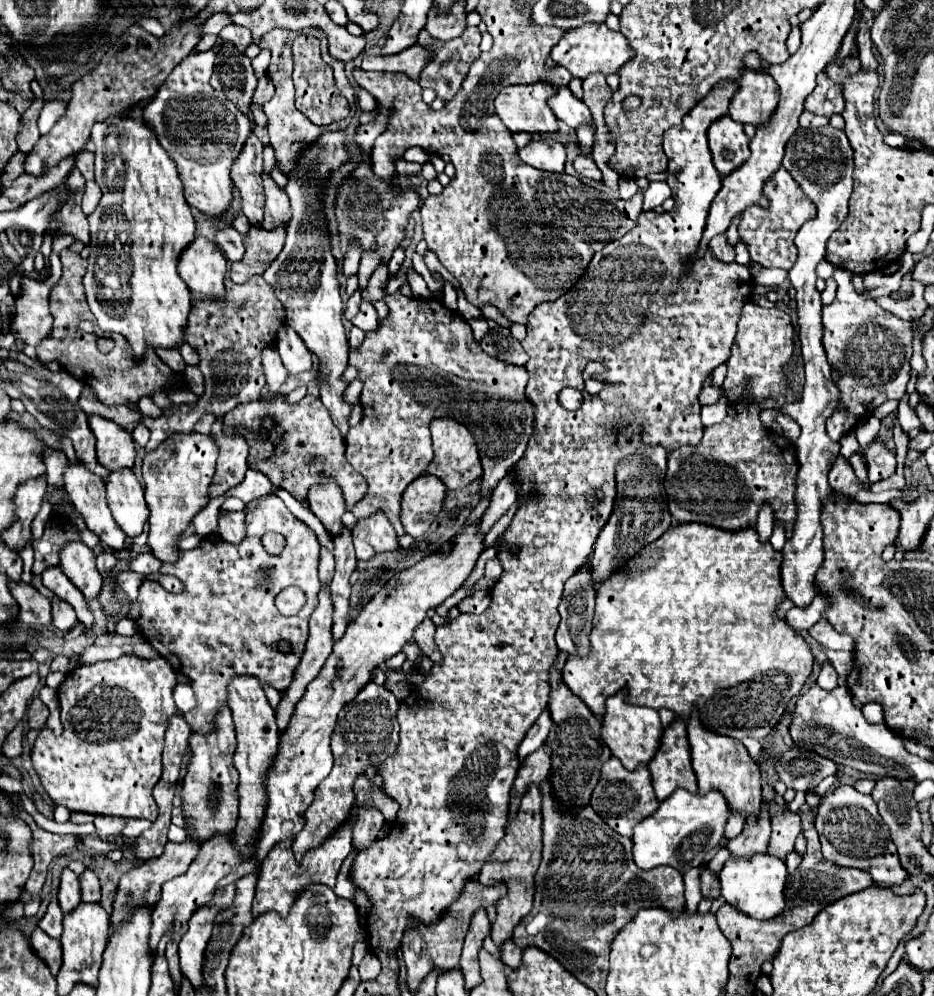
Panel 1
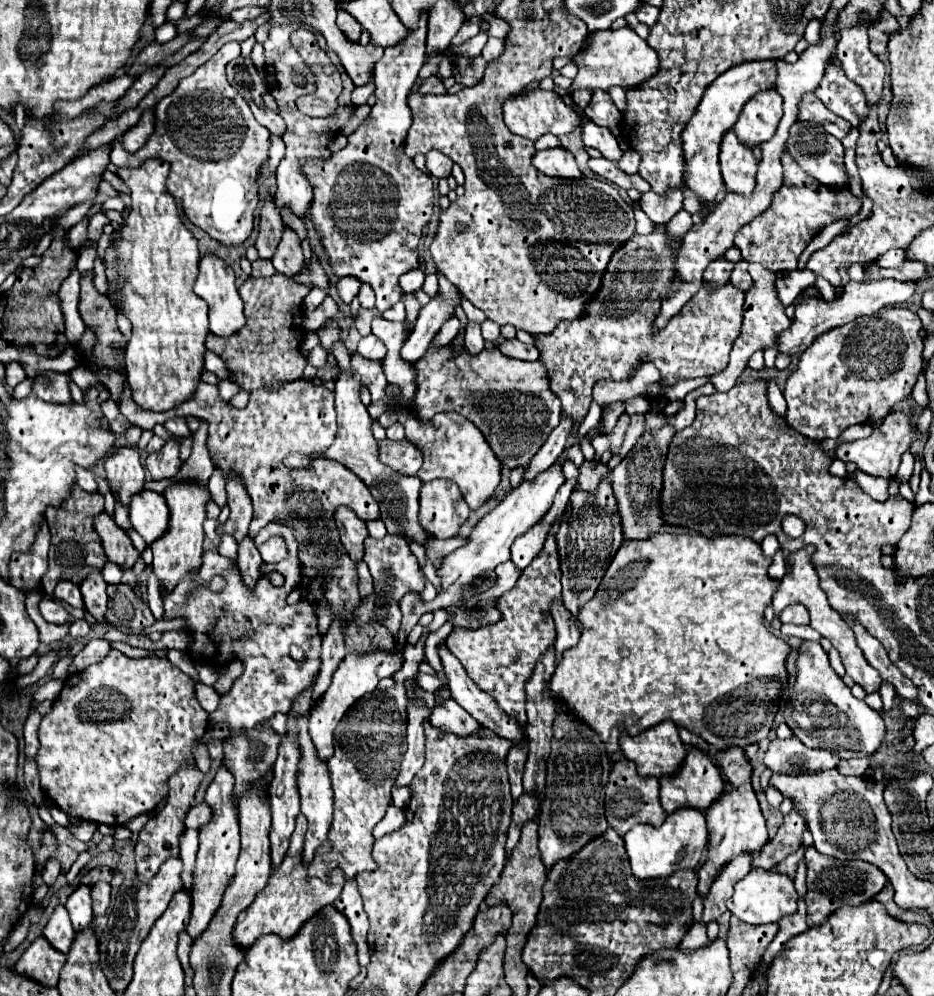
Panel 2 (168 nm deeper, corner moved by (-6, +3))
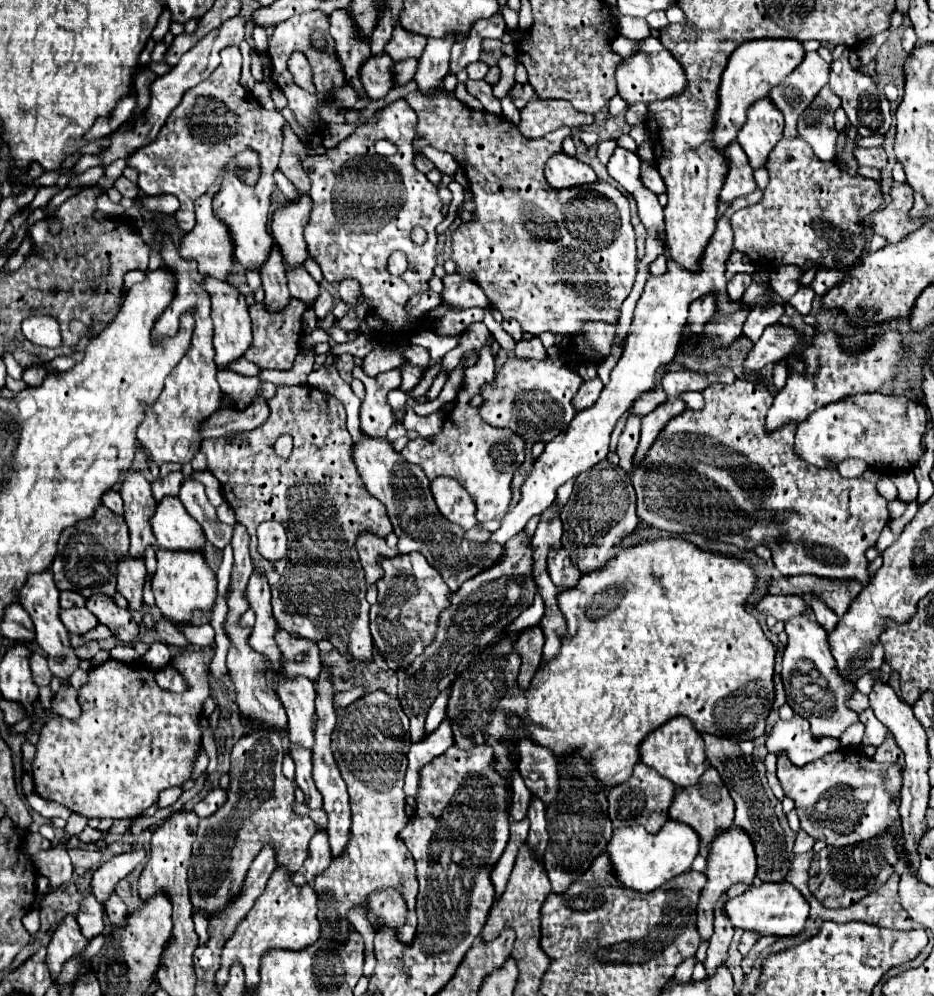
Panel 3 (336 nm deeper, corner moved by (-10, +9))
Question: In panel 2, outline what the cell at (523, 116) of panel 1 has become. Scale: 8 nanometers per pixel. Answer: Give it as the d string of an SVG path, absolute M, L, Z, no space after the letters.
M534 88L528 94L512 96L512 98L508 98L504 102L504 122L510 128L510 132L514 132L518 136L524 136L524 138L530 138L530 140L536 140L538 136L542 136L546 132L550 132L554 136L568 134L576 126L580 126L582 118L564 104L564 100L562 100L560 94L556 94L552 90Z

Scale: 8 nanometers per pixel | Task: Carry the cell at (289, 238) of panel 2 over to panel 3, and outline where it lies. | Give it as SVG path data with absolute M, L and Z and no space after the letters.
M304 266L286 270L286 276L288 276L290 294L292 294L294 298L302 298L302 302L306 302L306 308L312 308L314 302L316 302L318 296L320 296L320 286L318 286L318 282L306 272Z

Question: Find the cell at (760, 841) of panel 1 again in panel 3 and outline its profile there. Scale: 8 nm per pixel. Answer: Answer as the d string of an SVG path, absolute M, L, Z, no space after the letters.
M726 896L720 898L720 902L716 904L716 920L714 920L714 934L710 938L710 946L708 946L708 958L704 960L704 968L706 968L706 976L710 978L710 974L714 974L714 970L718 966L722 966L728 958L728 946L732 942L732 934L734 928L730 924L730 918L722 914L722 906L726 902Z

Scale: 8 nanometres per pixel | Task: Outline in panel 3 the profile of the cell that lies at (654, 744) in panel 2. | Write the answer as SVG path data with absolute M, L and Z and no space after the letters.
M676 716L658 730L654 730L640 746L640 756L646 766L658 770L664 778L672 780L678 788L692 786L698 782L702 772L706 770L706 754L704 754L704 742L700 732L694 728L694 724L686 716Z

